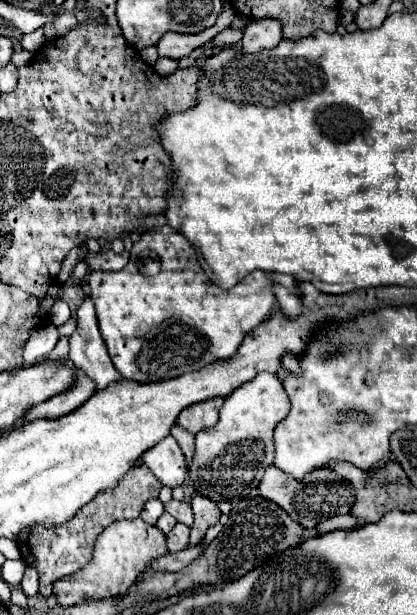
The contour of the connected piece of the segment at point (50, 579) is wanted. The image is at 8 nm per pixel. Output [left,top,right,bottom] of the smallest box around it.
[18,464,160,596]

